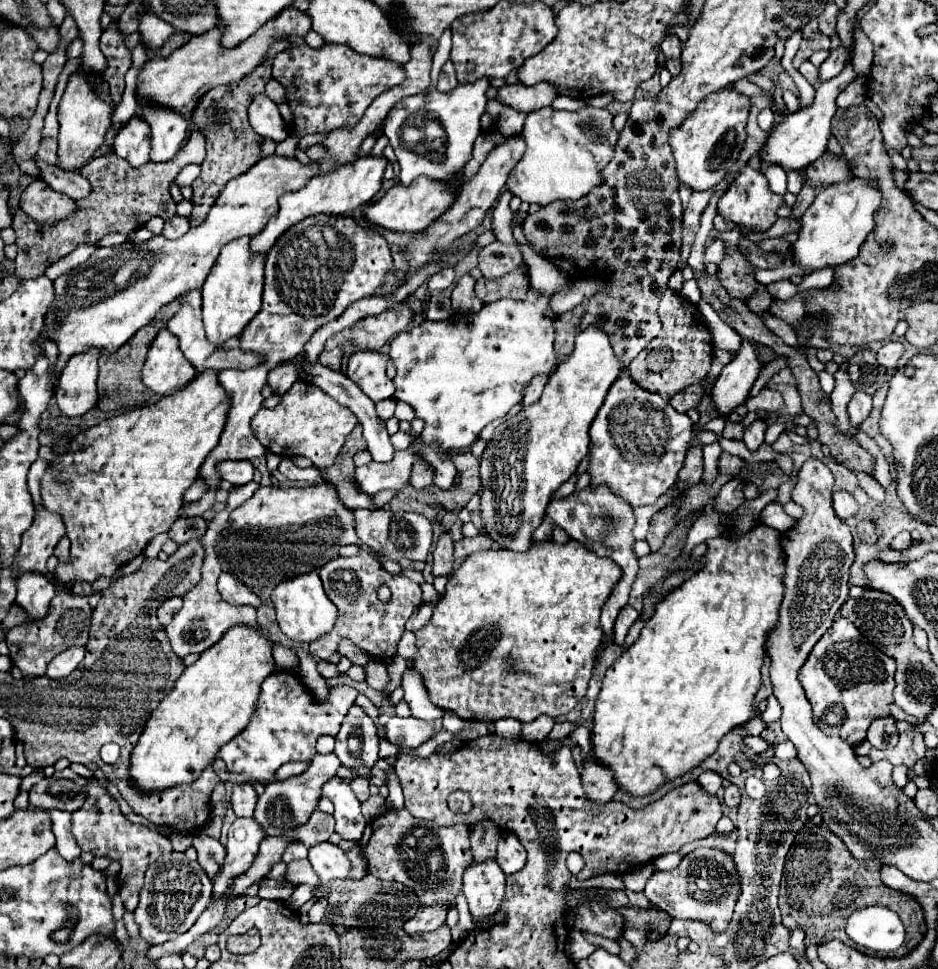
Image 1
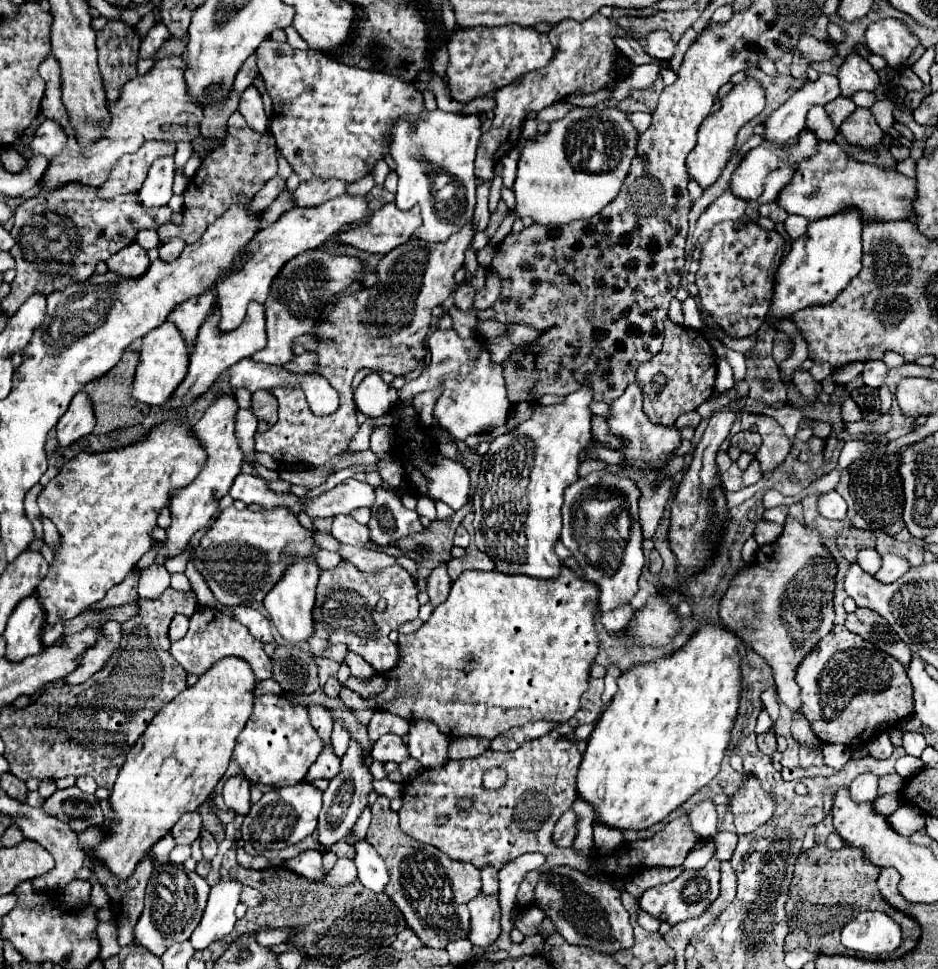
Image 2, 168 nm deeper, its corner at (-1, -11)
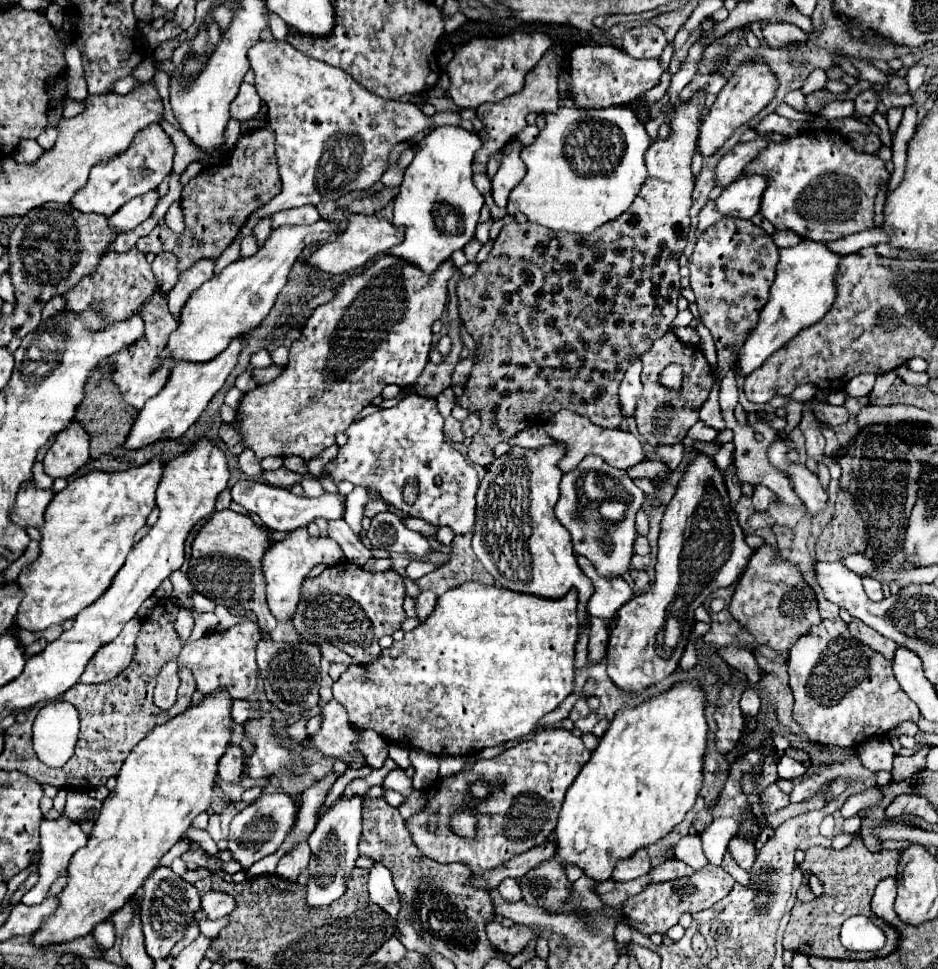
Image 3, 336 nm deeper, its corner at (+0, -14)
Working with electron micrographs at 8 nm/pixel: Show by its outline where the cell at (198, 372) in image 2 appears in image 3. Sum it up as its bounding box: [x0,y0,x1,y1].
[123,338,243,450]

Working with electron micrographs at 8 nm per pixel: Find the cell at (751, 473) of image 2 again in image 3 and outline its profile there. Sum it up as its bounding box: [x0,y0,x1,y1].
[753,486,775,512]

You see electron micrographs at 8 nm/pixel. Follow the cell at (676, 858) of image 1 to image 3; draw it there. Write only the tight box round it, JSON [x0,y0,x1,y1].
[699,818,739,866]

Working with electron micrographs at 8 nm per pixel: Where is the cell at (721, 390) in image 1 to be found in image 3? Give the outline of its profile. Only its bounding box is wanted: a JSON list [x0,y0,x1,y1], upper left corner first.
[607,454,753,694]

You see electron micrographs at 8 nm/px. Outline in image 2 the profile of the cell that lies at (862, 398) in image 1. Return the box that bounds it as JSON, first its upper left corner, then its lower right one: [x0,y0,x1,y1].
[842,399,862,421]

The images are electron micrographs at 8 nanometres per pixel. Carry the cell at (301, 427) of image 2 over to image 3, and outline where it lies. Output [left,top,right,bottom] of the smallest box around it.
[233,254,453,460]

